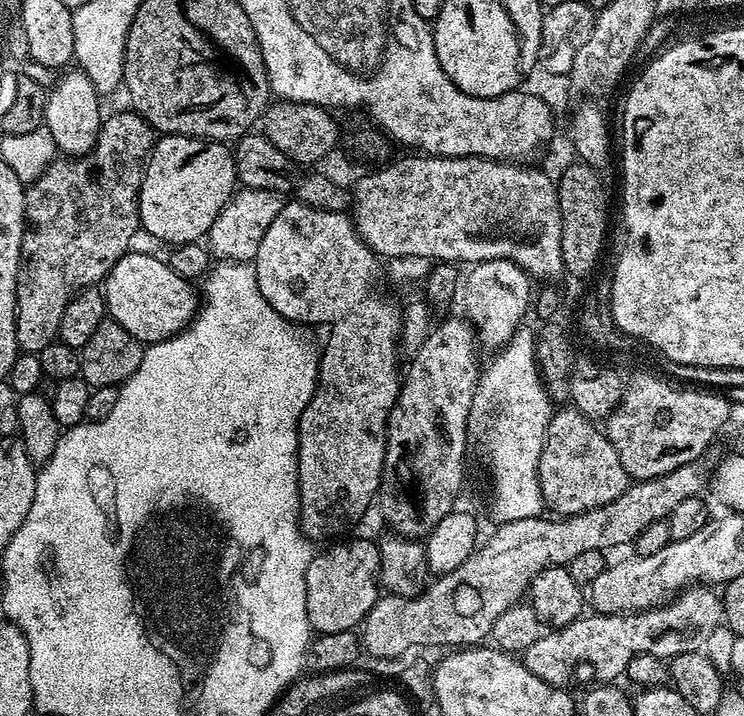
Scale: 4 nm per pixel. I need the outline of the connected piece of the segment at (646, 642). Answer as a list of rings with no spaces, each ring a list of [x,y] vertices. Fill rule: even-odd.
[[[689,586],[659,608],[643,608],[641,612],[619,612],[605,616],[582,614],[566,626],[541,634],[538,642],[522,653],[522,662],[530,674],[556,688],[564,688],[576,664],[584,663],[596,668],[601,681],[616,682],[624,676],[630,658],[638,654],[654,654],[668,662],[678,654],[701,651],[706,638],[710,638],[710,634],[714,634],[714,630],[724,624],[724,605],[719,591],[708,586]]]

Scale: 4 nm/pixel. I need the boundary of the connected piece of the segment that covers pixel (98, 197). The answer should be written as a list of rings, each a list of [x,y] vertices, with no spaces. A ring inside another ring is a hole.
[[[131,110],[120,112],[117,116],[112,116],[103,121],[100,125],[100,133],[96,139],[95,146],[91,152],[85,156],[75,158],[57,158],[45,168],[43,174],[37,180],[27,185],[24,194],[24,247],[22,249],[22,275],[18,281],[16,290],[16,346],[21,353],[39,353],[42,346],[50,346],[50,342],[57,339],[62,322],[62,314],[66,311],[66,306],[84,288],[99,285],[107,276],[108,271],[115,266],[123,256],[127,256],[133,247],[132,239],[136,232],[141,231],[140,227],[140,187],[144,177],[144,165],[148,162],[148,156],[152,153],[152,148],[156,145],[158,136],[146,121]]]

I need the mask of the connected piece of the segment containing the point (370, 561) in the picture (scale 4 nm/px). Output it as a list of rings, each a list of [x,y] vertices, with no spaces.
[[[344,538],[344,539],[341,539],[339,542],[333,543],[331,546],[328,546],[328,547],[333,546],[333,548],[328,548],[325,550],[325,552],[317,551],[315,553],[315,555],[313,555],[313,557],[312,557],[312,567],[308,568],[308,570],[306,572],[306,608],[308,610],[308,621],[312,623],[313,629],[315,629],[315,631],[320,634],[323,634],[326,632],[351,632],[357,626],[363,625],[364,619],[368,616],[369,610],[371,608],[373,608],[373,606],[376,604],[378,597],[381,595],[381,592],[382,592],[382,589],[378,583],[378,577],[380,575],[380,549],[379,549],[379,547],[377,547],[377,545],[375,543],[371,544],[371,542],[368,540],[348,540],[348,539],[349,538]]]

